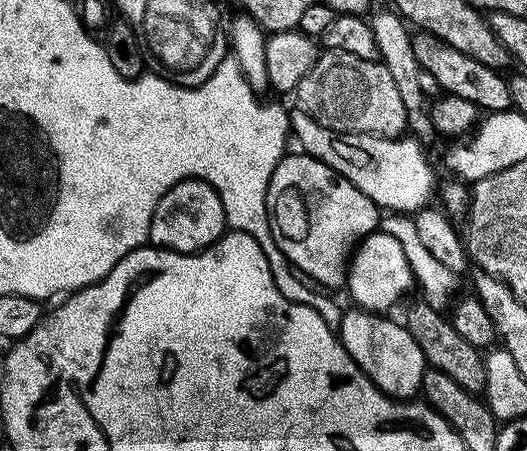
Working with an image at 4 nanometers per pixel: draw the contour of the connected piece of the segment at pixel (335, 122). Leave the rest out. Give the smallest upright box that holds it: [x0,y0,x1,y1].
[293,49,408,139]

